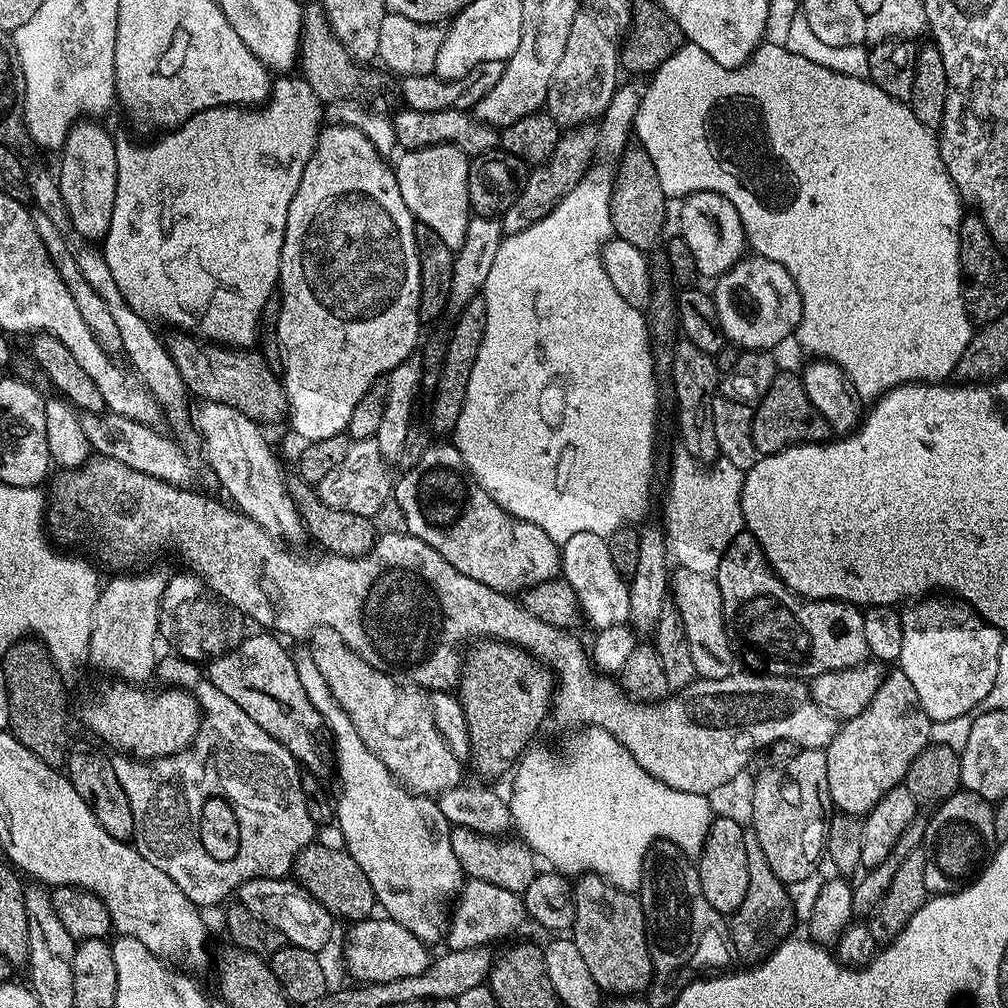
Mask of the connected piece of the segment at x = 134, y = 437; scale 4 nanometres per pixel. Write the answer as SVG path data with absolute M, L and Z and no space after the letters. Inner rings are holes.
M114 411L104 415L84 414L81 415L80 421L88 435L89 445L99 455L109 456L118 462L126 462L126 466L147 476L165 480L166 483L174 484L177 488L188 488L191 480L196 476L196 468L192 465L191 458L170 437L156 432L160 430L155 427L119 416Z

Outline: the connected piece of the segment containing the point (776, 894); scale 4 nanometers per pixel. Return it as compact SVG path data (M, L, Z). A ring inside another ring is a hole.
M748 838L744 841L744 849L748 859L746 898L742 898L742 906L738 906L738 910L731 913L728 934L731 947L739 959L741 956L742 959L748 960L744 962L759 962L780 941L787 940L793 935L794 913L789 889L770 870L766 862L766 854L762 854L762 846L758 846L755 838ZM760 876L764 876L764 880L772 880L772 884L756 884Z

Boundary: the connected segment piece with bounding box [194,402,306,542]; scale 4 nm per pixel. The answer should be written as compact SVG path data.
M204 402L201 405L200 413L197 416L195 413L194 424L196 420L204 435L204 444L208 447L208 460L217 478L224 483L225 490L236 499L235 507L285 541L293 542L300 535L303 537L305 524L288 492L286 476L280 473L280 464L260 433L263 432L261 425L226 404Z

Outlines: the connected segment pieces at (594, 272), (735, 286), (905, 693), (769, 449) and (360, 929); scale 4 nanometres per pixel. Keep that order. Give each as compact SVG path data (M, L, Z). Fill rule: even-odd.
M589 171L578 181L574 190L566 194L534 226L513 236L504 236L496 248L494 262L490 262L490 274L482 291L486 306L486 330L482 346L474 358L462 410L454 418L456 437L454 443L460 452L465 469L471 479L485 488L498 506L517 520L541 528L551 540L563 542L574 538L579 532L594 532L598 536L612 538L623 524L636 524L648 512L648 495L652 492L652 447L656 444L656 372L652 369L652 344L648 341L648 330L644 326L643 311L631 308L614 290L614 282L604 269L602 249L613 235L610 222L610 198L613 177L604 172Z
M755 254L745 255L728 272L715 277L716 289L711 289L712 301L716 304L716 313L725 337L733 345L744 350L772 350L775 344L791 337L800 327L802 318L802 298L798 294L798 286L790 274L786 274L786 266L778 266L778 262L770 262L770 258Z
M899 670L889 671L880 681L878 690L870 702L856 716L847 717L837 727L836 736L828 743L826 758L826 778L828 779L828 799L836 804L841 813L849 816L863 817L892 788L903 785L906 770L910 770L910 762L922 754L932 738L933 721L929 720L920 708L920 699L916 696L914 686L910 686L910 678Z
M784 370L777 371L770 390L758 402L752 419L752 441L760 456L773 456L784 448L796 444L823 444L829 439L830 429L826 418L814 410L810 398L806 398L804 381L799 375L791 376Z
M368 918L357 923L352 932L352 945L348 948L348 964L357 976L357 981L369 984L390 982L394 978L408 978L414 974L422 974L430 963L429 945L419 940L406 926L387 918L374 920Z

